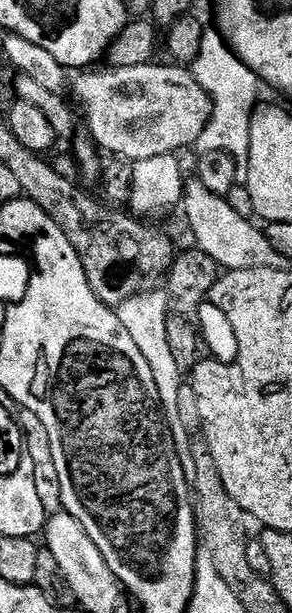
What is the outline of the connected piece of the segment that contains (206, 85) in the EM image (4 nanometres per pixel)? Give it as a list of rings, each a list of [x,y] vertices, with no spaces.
[[[216,29],[206,30],[201,41],[201,52],[191,64],[191,70],[195,81],[199,81],[212,104],[209,120],[195,144],[196,150],[200,153],[222,151],[232,157],[238,169],[248,168],[251,117],[253,108],[259,103],[257,94],[263,90],[261,80],[242,59],[238,59],[237,54],[229,48],[229,44]]]

